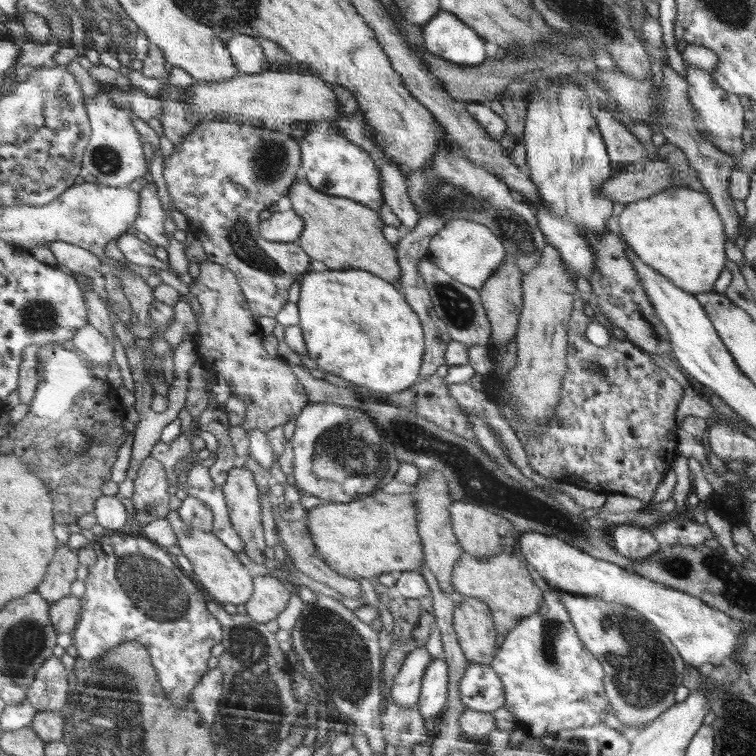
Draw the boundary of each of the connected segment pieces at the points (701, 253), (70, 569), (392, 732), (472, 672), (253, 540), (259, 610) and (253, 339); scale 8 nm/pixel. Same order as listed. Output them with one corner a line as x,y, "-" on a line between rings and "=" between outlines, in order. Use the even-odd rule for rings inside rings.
688,187
667,188
658,194
625,205
619,218
621,239
626,240
626,244
642,262
654,267
654,270
665,275
682,290
689,291
695,296
710,292
714,288
720,270
726,264
726,254
724,254
726,236
720,220
721,215
718,216
717,209
712,203
702,191
696,192
=
62,545
54,557
45,582
42,582
37,592
44,595
44,598
51,602
51,606
72,595
72,584
78,580
80,564
78,551
68,545
=
398,703
383,704
380,728
386,744
413,748
424,742
429,736
420,713
417,705
403,707
=
469,662
460,684
461,701
468,709
492,713
504,707
502,681
489,665
=
241,461
229,471
226,484
223,488
225,501
228,503
229,517
232,519
233,527
238,530
243,540
244,552
248,558
256,564
263,564
267,558
264,556
264,538
262,538
262,518
260,518
260,504
258,504
258,488
254,484
252,472
242,467
=
256,575
254,595
244,603
247,614
256,622
265,623
276,620
276,616
286,608
292,596
282,582
270,575
=
210,261
199,263
199,267
197,281
188,286
202,306
198,320
200,362
211,377
216,374
224,377
231,394
246,403
247,411
240,424
246,434
254,429
266,434
275,426
283,426
310,404
308,392
285,360
272,358
262,350
262,336
254,332
255,318
246,308
247,300
240,292
241,285
233,271

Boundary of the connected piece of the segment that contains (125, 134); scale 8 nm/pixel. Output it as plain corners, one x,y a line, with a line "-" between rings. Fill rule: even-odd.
100,91
89,98
89,117
93,133
85,152
85,168
96,176
100,183
117,187
130,186
138,178
146,176
150,165
144,152
145,140
132,123
130,111
118,108
108,96
108,92

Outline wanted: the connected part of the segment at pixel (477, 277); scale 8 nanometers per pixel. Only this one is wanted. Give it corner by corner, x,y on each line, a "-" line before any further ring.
447,220
429,244
425,258
446,274
466,286
480,290
481,286
500,269
506,258
505,245
493,234
489,227
470,220

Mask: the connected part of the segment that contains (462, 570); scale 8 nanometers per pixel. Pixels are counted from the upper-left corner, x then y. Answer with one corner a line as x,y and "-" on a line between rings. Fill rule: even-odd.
464,552
454,567
452,588
461,595
485,602
493,613
497,632
506,636
526,617
533,616
544,599
544,592
532,581
527,565
527,560
519,552
501,552
487,558
474,558

